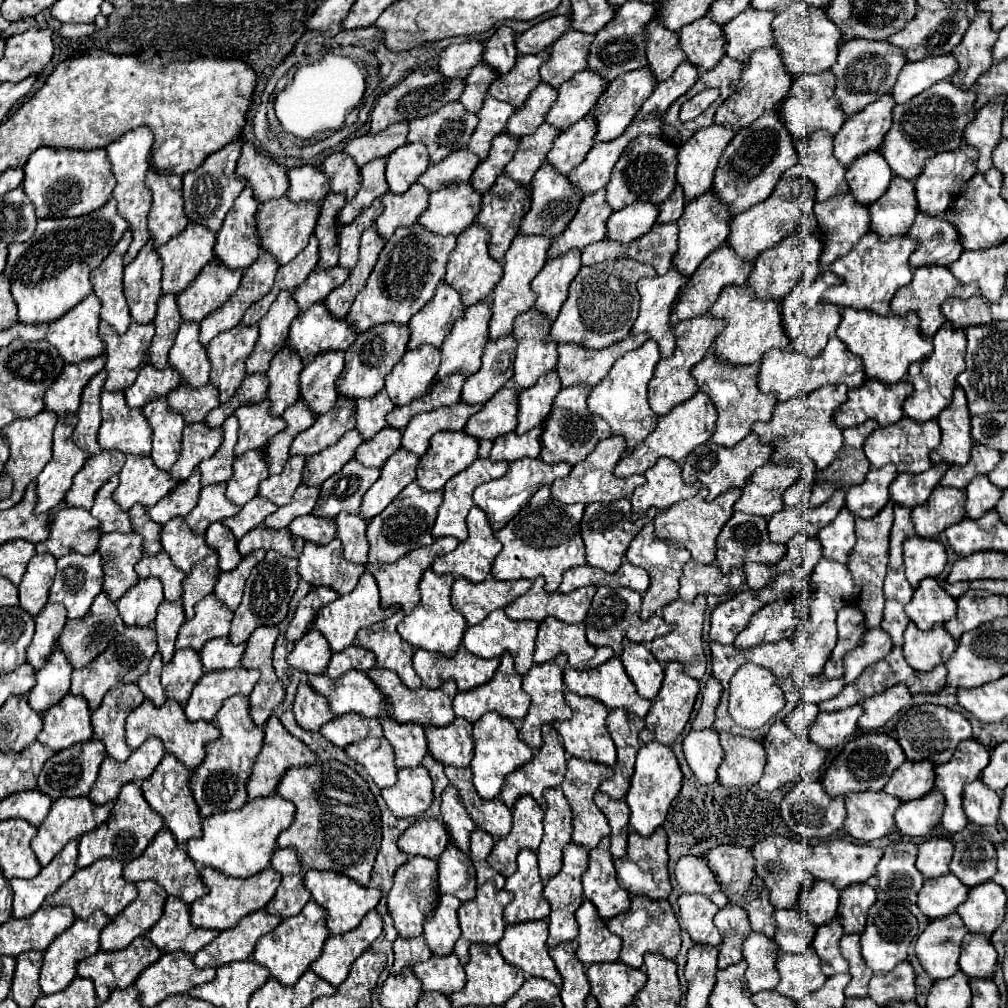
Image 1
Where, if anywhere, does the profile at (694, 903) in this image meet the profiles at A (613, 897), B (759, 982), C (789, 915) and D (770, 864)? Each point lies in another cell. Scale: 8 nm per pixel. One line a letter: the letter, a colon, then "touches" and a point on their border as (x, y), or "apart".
A: apart
B: apart
C: apart
D: apart

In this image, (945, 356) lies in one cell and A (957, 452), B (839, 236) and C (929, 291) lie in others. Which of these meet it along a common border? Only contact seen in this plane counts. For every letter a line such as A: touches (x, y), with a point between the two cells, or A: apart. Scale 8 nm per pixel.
A: touches (949, 403)
B: apart
C: touches (938, 329)

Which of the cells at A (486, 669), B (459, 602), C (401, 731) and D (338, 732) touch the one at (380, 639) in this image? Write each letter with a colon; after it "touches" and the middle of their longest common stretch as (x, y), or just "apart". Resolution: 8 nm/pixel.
A: touches (414, 668)
B: apart
C: apart
D: apart

